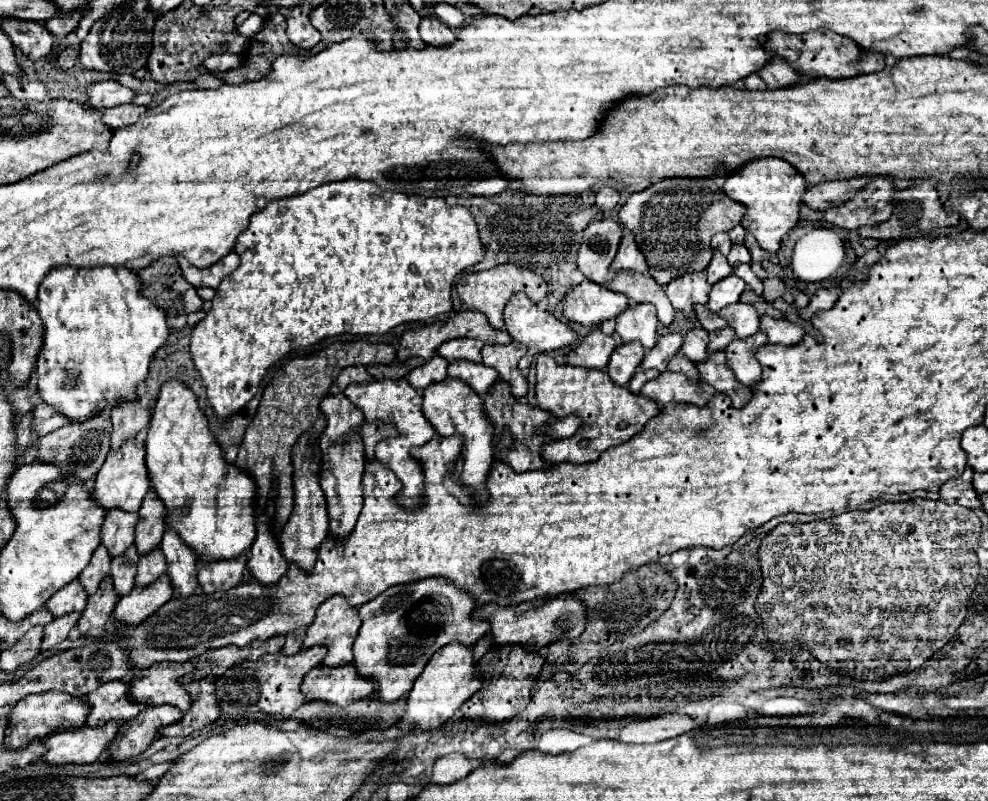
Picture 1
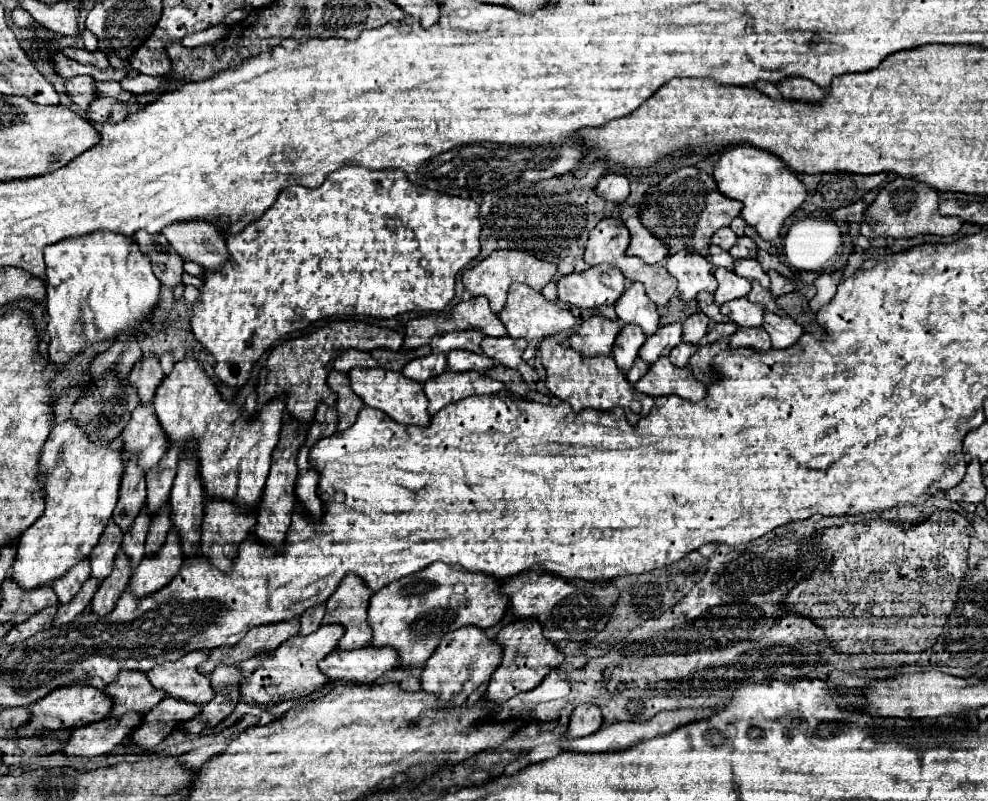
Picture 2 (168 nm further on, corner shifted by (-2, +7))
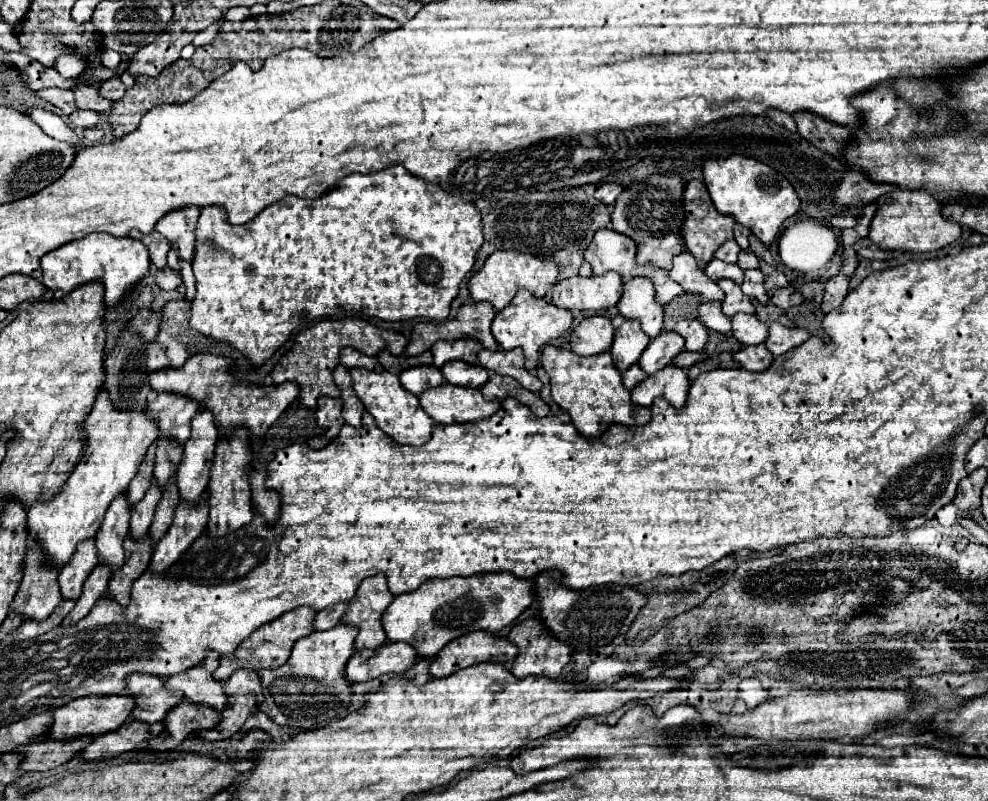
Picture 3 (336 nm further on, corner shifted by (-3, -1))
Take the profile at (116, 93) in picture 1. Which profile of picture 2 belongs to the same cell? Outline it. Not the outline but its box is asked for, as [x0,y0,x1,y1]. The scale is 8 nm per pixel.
[65,75,99,109]

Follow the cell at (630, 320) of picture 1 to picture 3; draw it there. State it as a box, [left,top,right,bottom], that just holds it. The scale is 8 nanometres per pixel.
[616,277,664,339]

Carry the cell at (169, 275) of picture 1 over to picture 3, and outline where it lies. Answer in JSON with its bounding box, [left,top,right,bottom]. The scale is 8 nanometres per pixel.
[130,229,170,269]

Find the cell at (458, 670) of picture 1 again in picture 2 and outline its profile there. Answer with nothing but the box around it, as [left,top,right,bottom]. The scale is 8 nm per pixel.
[421,627,501,707]

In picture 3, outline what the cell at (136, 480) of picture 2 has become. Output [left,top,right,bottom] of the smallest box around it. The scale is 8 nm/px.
[128,443,156,505]

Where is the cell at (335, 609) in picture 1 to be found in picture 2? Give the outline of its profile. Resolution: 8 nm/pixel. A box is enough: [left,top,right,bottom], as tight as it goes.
[323,575,371,651]

